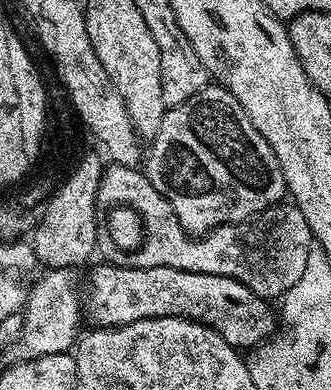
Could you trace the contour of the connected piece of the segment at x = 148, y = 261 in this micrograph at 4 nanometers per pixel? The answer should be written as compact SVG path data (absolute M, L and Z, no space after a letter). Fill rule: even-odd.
M108 163L101 171L101 180L98 197L113 199L113 202L123 201L132 206L141 216L143 237L140 247L125 251L110 239L97 239L97 252L102 255L104 261L112 264L121 264L126 268L149 269L155 266L167 266L169 269L189 270L191 273L211 274L209 266L209 254L205 254L205 246L211 246L211 237L205 235L196 237L188 233L179 222L174 207L155 186L151 186L150 180L138 167L123 166L122 164ZM124 198L124 200L119 200Z

